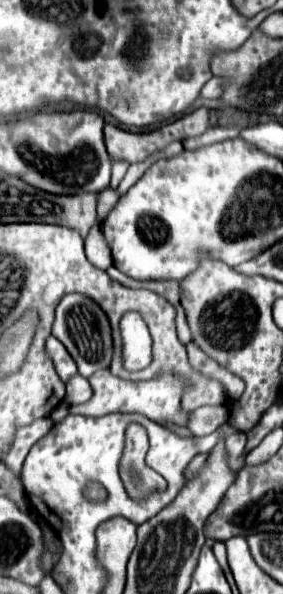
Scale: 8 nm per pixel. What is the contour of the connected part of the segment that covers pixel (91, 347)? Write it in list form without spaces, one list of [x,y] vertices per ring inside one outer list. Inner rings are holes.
[[[67,294],[55,308],[55,322],[51,334],[67,348],[71,358],[75,360],[79,374],[89,378],[93,372],[101,368],[109,368],[113,356],[113,342],[111,342],[111,328],[103,310],[83,294]]]

